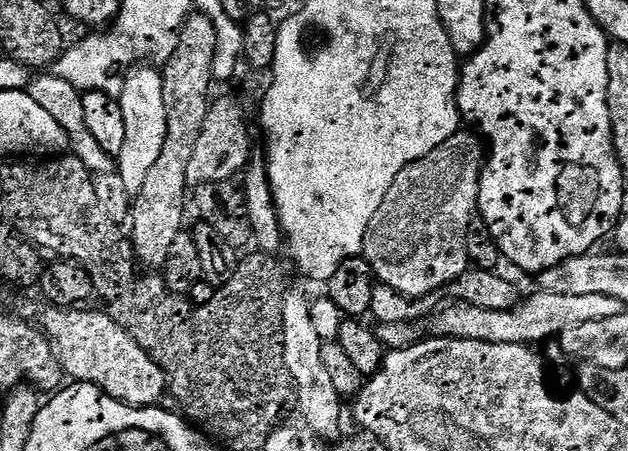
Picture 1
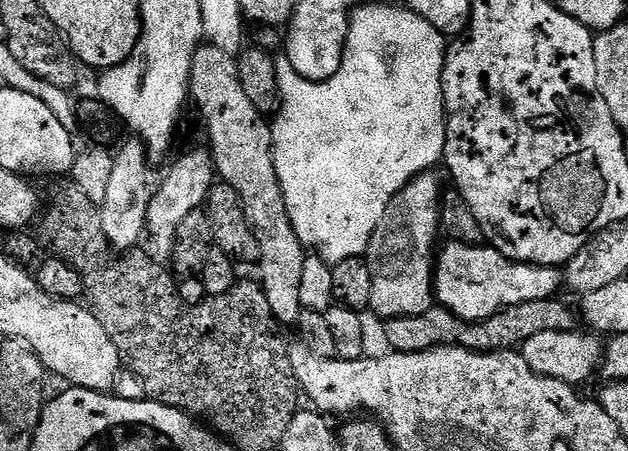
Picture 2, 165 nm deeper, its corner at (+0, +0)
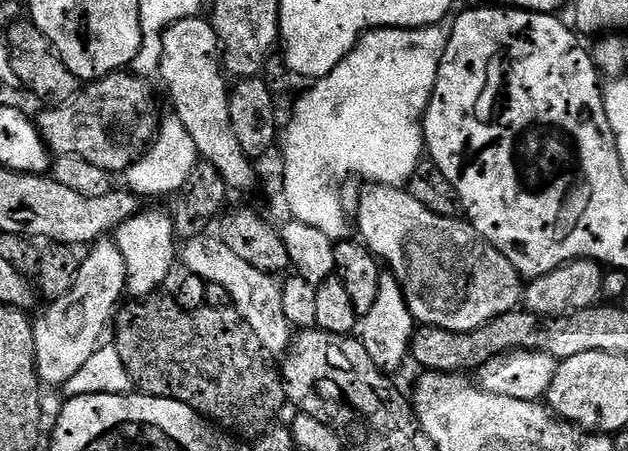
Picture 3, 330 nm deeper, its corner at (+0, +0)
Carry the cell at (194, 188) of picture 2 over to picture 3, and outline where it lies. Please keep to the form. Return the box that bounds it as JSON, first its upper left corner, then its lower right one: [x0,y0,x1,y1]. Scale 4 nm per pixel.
[114,208,178,298]

